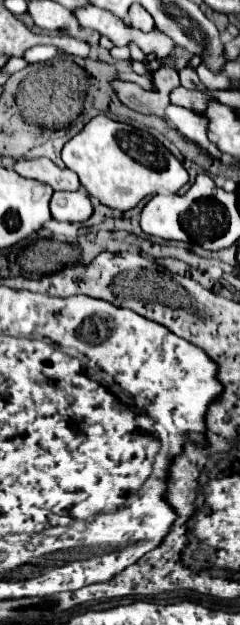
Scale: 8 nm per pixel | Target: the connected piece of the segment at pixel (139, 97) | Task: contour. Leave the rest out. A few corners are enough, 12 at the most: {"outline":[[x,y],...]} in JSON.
{"outline":[[113,81],[121,103],[163,117],[169,89],[149,93],[129,81]]}

